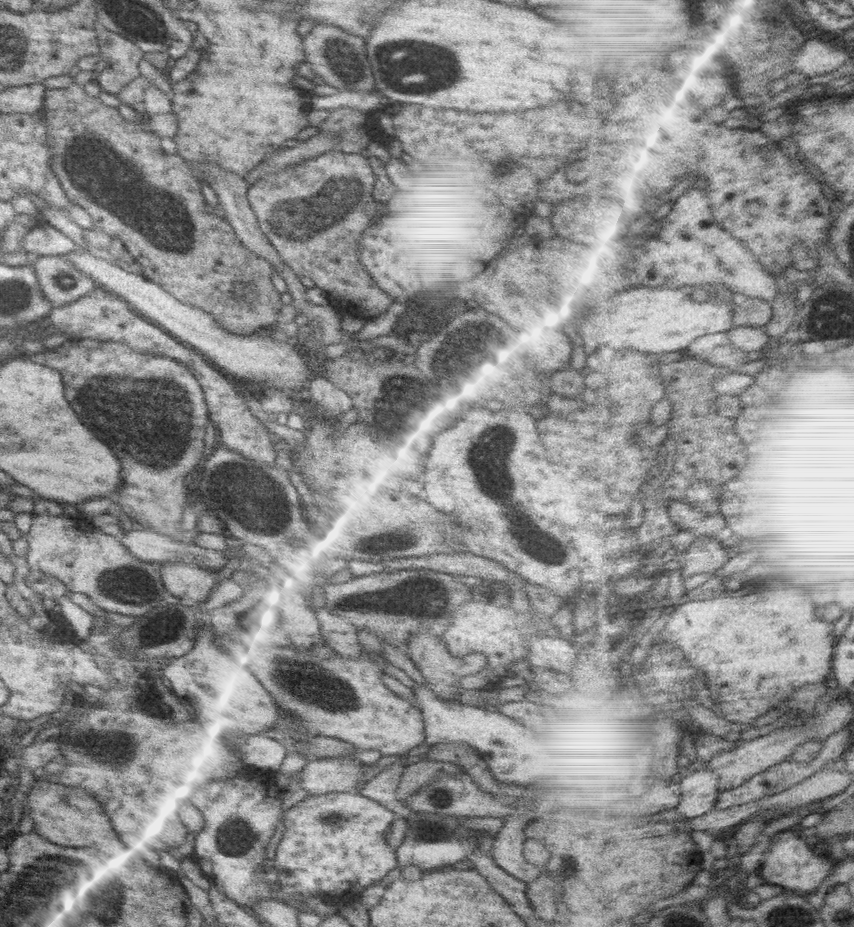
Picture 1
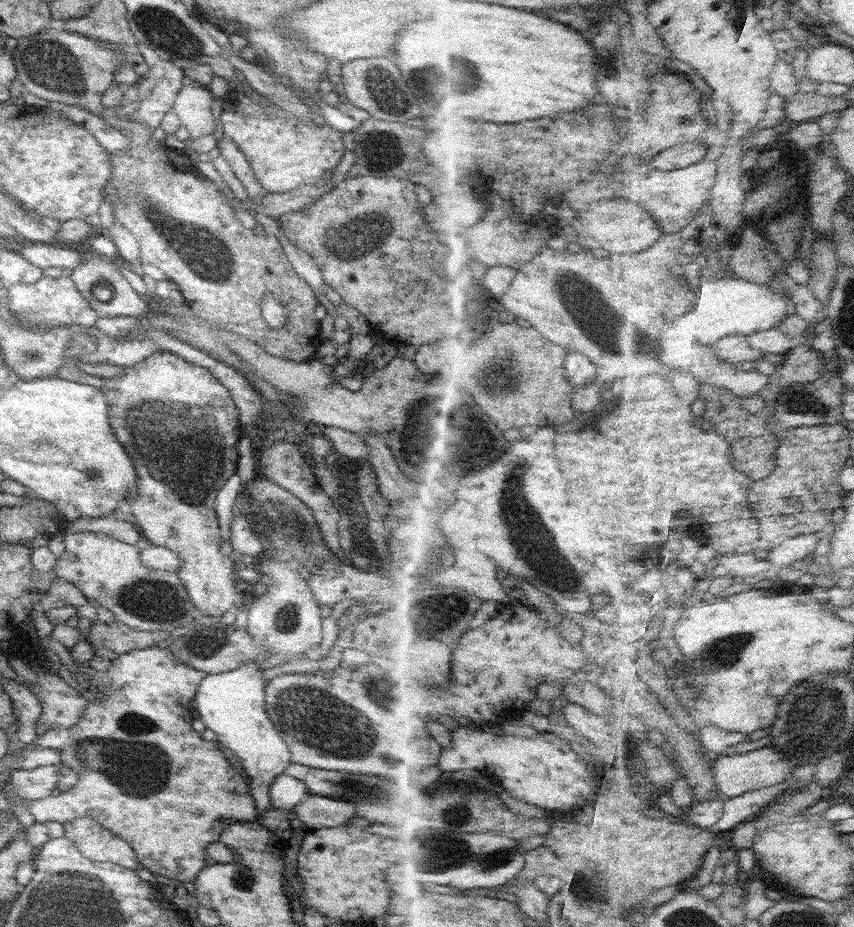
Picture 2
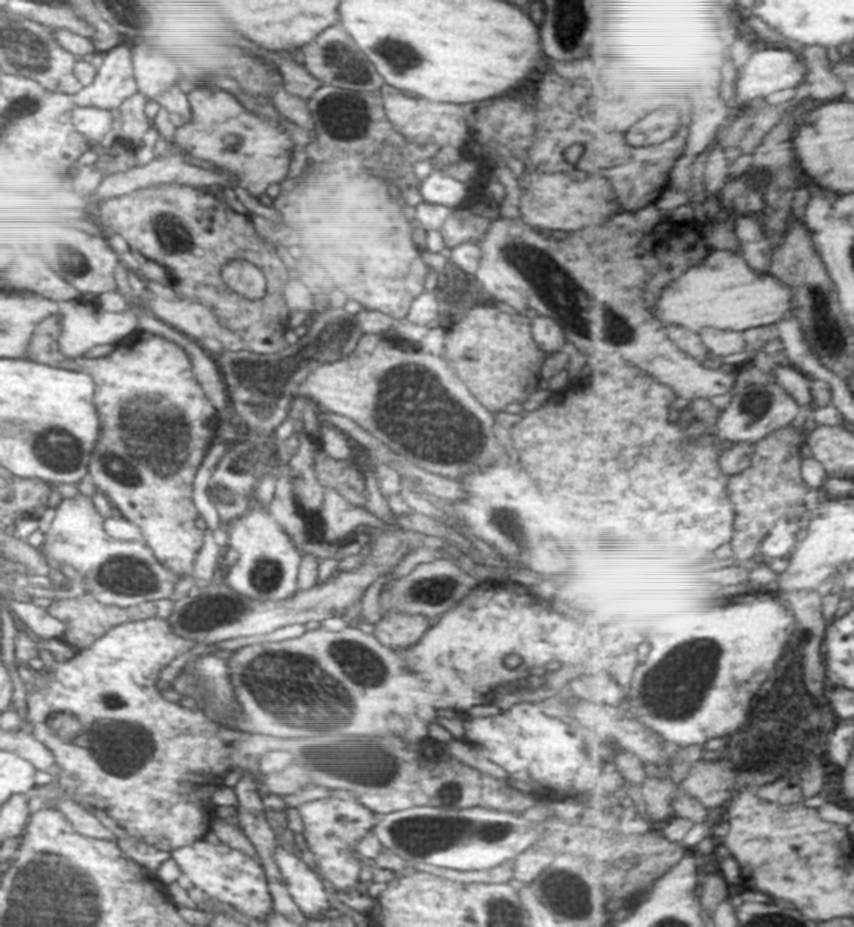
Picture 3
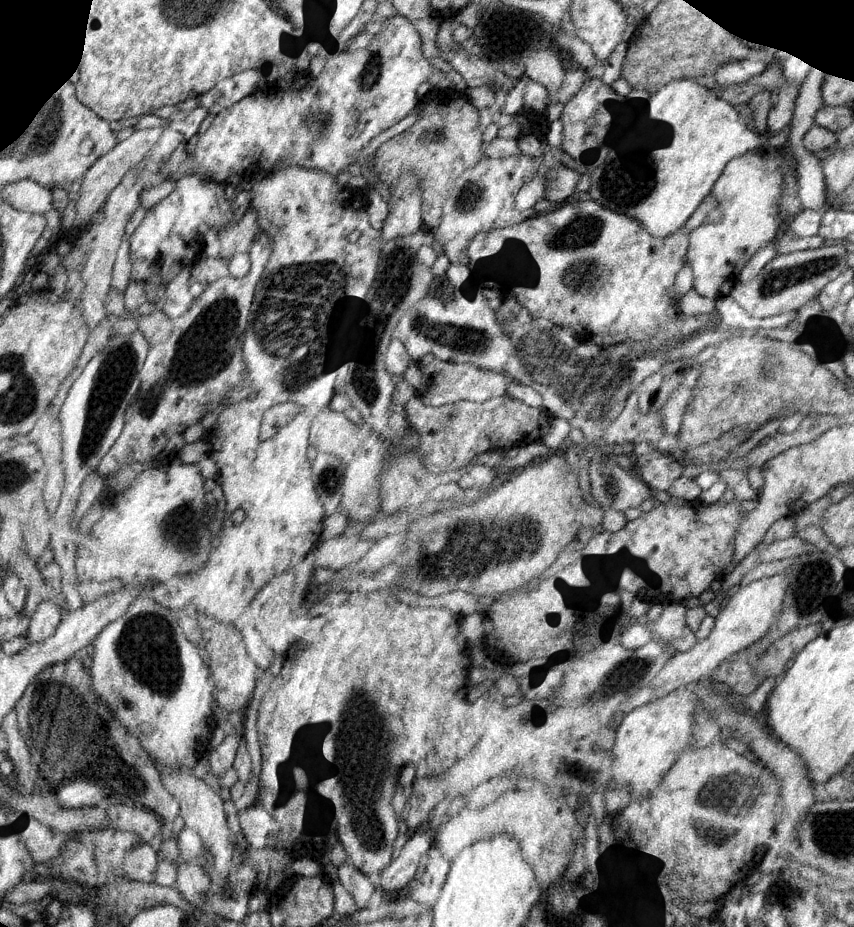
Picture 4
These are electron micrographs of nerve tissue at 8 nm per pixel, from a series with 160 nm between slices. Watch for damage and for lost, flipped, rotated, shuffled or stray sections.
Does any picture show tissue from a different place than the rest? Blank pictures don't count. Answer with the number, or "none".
none

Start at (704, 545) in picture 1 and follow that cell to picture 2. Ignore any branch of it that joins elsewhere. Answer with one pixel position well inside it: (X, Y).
(729, 565)

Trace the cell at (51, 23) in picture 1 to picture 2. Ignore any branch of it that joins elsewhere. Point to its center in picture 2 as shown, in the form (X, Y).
(59, 67)

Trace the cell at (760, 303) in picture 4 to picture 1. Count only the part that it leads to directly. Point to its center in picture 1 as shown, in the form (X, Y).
(60, 282)

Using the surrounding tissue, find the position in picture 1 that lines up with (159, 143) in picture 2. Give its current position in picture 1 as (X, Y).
(118, 125)

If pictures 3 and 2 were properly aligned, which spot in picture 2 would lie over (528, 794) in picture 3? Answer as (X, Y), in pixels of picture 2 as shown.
(545, 813)

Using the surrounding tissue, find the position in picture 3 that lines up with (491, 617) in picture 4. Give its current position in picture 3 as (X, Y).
(503, 391)

